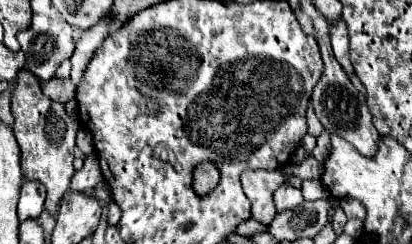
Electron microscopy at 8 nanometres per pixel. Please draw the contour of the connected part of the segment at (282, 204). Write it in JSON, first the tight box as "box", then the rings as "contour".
{"box":[275,183,303,211],"contour":[[[283,183],[277,191],[275,191],[275,207],[277,211],[289,211],[289,209],[295,209],[303,203],[303,195],[301,195],[301,189],[289,185],[289,183]]]}

